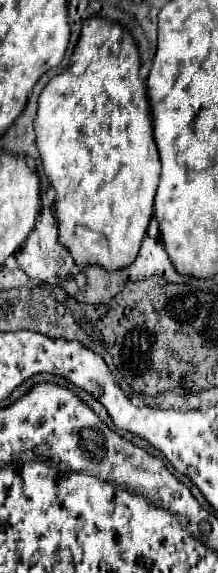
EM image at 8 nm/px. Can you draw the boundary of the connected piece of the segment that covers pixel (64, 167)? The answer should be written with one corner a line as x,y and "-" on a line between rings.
88,18
66,70
56,74
40,94
34,120
36,146
44,172
54,188
58,240
78,264
98,264
104,270
126,270
140,250
152,218
160,178
160,158
154,142
146,86
140,80
140,56
130,32
106,18

